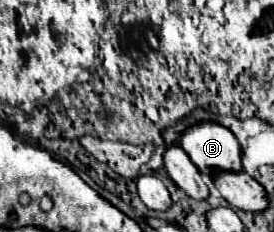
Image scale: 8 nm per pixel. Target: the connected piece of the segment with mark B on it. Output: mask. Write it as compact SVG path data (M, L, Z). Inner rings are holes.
M199 122L185 128L179 134L179 146L201 172L241 170L239 142L229 128L217 122Z

